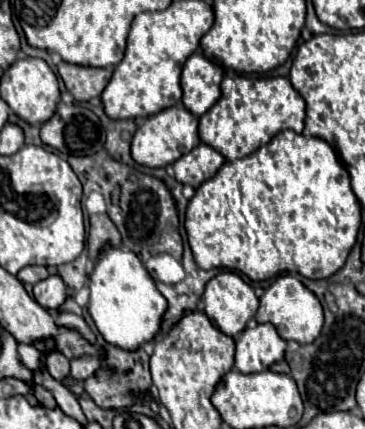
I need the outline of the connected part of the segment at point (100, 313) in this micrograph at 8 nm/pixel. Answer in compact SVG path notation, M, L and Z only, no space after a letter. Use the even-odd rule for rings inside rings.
M106 249L90 275L90 317L108 345L124 351L136 351L142 343L152 341L162 329L162 317L168 309L166 299L156 289L154 279L134 253Z

